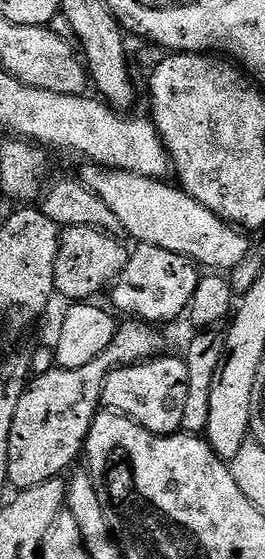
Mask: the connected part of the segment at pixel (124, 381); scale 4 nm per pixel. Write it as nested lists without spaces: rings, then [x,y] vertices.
[[[157,356],[147,362],[136,362],[132,366],[119,366],[111,370],[104,381],[101,403],[111,413],[129,418],[152,434],[177,433],[186,409],[186,388],[190,384],[190,376],[186,372],[183,357],[164,357]]]

